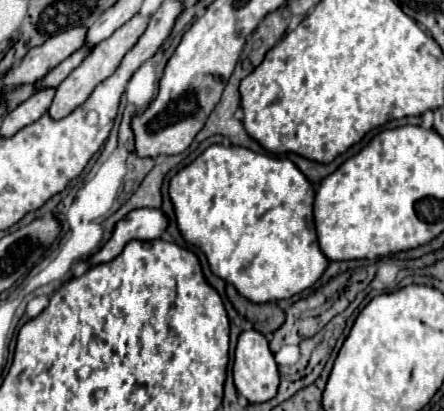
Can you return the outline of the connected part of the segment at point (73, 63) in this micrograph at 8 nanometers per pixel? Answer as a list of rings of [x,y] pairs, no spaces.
[[[84,45],[84,47],[80,47],[78,51],[74,51],[68,59],[64,59],[58,67],[54,67],[54,69],[38,83],[38,89],[42,89],[42,87],[58,87],[58,85],[88,57],[88,53],[90,53],[92,49],[94,49],[92,45]]]

